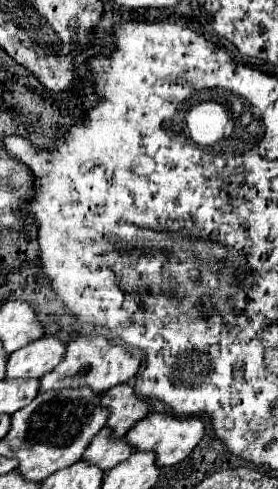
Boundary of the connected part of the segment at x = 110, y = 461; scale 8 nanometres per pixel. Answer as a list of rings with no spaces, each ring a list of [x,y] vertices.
[[[103,428],[87,446],[83,460],[85,462],[93,462],[97,468],[101,468],[103,472],[109,472],[113,466],[117,466],[119,462],[127,460],[131,456],[133,448],[123,440],[111,440],[109,438],[109,428]]]

